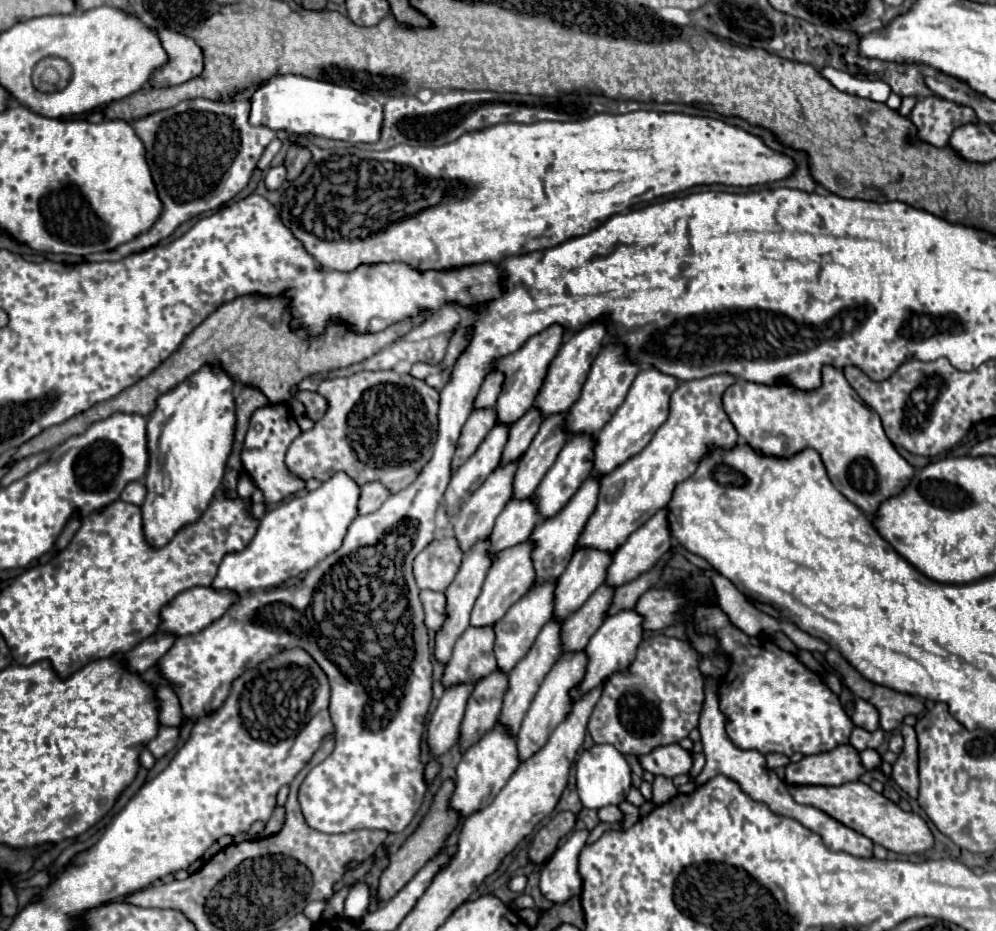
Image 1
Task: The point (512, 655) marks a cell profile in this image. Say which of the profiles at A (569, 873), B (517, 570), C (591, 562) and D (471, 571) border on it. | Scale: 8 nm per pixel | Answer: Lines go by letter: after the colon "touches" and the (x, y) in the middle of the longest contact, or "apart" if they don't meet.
A: apart
B: touches (513, 604)
C: touches (554, 598)
D: apart

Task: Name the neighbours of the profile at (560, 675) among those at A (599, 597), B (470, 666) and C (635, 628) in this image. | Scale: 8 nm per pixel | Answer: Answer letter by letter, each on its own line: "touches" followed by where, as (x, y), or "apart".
A: touches (574, 650)
B: apart
C: touches (584, 675)

